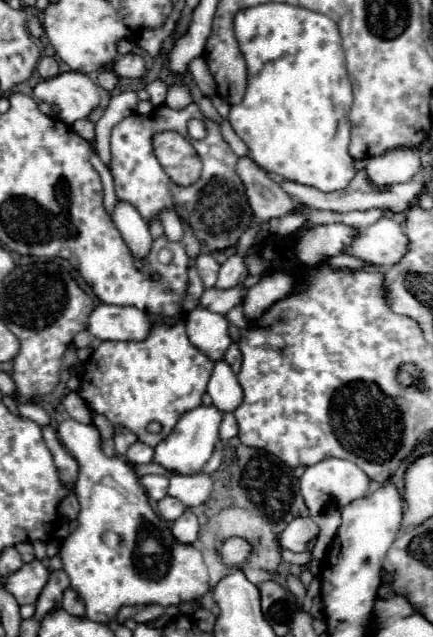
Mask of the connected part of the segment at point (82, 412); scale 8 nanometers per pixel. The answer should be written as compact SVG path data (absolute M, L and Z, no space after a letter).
M71 391L71 393L63 399L63 407L65 407L67 415L73 417L75 421L85 423L85 425L91 425L91 411L87 409L87 403L85 403L75 391Z

